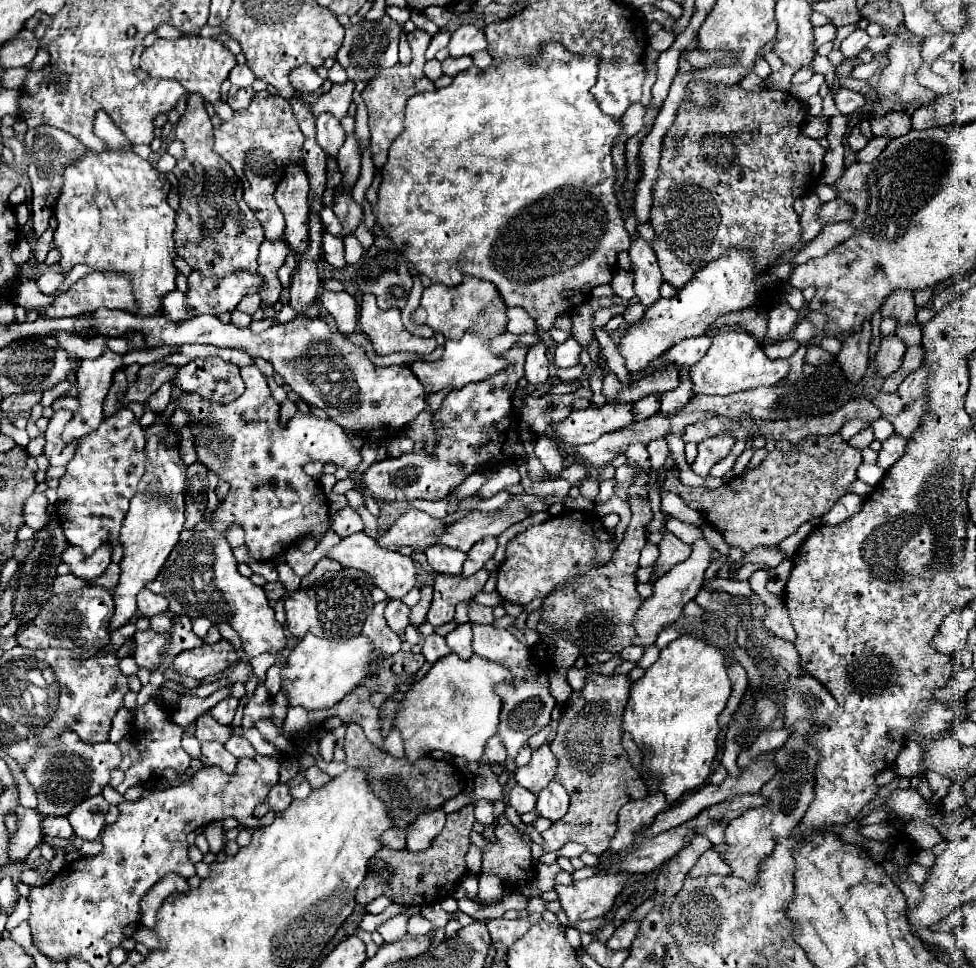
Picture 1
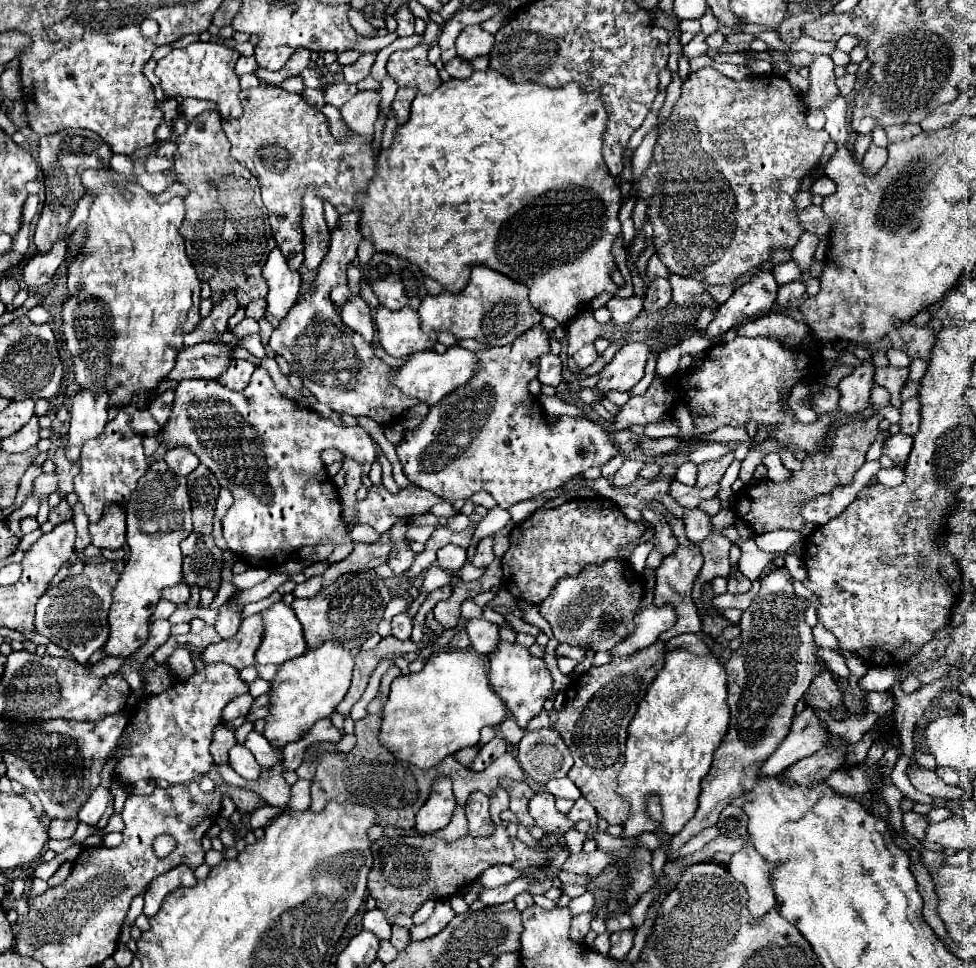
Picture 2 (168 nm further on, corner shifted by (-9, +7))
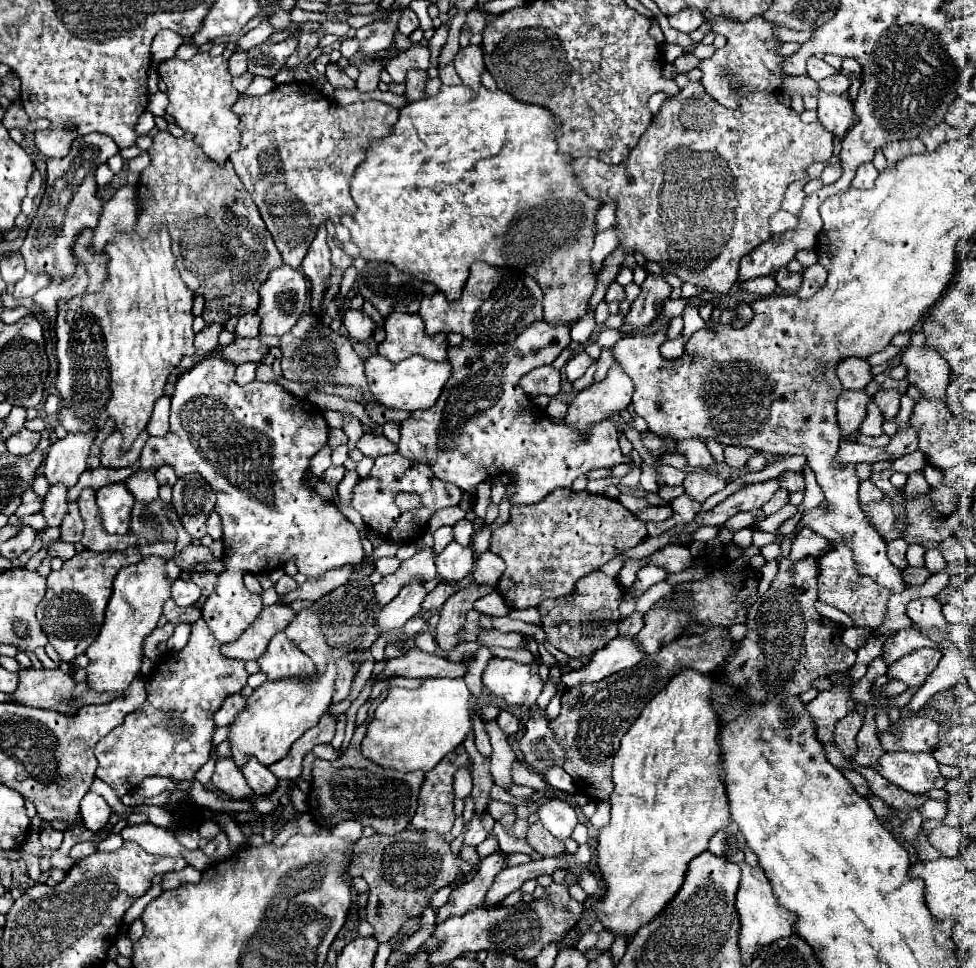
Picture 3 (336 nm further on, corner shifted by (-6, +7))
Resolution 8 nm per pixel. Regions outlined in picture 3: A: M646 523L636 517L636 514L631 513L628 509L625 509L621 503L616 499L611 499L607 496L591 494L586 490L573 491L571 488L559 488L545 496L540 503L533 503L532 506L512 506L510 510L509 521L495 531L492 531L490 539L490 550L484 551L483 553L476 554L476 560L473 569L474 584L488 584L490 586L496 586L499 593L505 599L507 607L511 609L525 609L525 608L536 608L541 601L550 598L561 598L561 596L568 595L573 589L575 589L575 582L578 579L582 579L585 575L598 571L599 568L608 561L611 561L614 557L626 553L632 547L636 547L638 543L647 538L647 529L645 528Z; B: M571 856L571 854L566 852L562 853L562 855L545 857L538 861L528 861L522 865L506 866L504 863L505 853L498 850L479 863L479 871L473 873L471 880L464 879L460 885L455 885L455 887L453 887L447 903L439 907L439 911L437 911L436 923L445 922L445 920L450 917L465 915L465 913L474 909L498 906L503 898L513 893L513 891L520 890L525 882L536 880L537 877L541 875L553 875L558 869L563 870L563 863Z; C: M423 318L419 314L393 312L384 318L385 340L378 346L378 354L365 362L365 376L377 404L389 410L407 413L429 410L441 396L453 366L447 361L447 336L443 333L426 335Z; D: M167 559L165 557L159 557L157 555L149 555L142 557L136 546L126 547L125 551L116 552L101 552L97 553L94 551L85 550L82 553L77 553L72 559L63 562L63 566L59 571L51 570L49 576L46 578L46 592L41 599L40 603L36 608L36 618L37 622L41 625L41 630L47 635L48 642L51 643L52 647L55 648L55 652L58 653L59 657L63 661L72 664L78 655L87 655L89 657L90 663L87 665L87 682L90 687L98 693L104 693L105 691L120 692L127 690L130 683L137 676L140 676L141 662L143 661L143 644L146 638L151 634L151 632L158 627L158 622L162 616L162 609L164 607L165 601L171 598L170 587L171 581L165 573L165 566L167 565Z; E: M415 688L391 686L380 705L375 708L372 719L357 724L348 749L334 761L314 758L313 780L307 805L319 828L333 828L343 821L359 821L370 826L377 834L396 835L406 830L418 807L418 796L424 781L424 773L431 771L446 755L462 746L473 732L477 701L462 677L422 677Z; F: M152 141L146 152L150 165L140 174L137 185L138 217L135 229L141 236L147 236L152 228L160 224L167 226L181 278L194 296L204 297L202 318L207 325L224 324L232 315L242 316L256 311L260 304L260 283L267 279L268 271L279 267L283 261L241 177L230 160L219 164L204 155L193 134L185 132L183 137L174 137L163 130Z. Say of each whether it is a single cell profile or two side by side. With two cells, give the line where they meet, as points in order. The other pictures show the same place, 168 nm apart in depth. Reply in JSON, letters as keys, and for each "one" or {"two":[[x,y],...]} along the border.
{"A":{"two":[[490,550],[505,565],[496,585]]},"B":{"two":[[506,866],[495,876],[486,891],[484,895],[486,906]]},"C":{"two":[[378,354],[393,362],[412,354],[420,354],[432,360],[446,360]]},"D":{"two":[[142,557],[139,561],[123,566],[116,573],[102,624],[84,654]]},"E":{"two":[[371,719],[360,742],[360,751],[367,758],[385,767],[403,772],[424,772]]},"F":"one"}

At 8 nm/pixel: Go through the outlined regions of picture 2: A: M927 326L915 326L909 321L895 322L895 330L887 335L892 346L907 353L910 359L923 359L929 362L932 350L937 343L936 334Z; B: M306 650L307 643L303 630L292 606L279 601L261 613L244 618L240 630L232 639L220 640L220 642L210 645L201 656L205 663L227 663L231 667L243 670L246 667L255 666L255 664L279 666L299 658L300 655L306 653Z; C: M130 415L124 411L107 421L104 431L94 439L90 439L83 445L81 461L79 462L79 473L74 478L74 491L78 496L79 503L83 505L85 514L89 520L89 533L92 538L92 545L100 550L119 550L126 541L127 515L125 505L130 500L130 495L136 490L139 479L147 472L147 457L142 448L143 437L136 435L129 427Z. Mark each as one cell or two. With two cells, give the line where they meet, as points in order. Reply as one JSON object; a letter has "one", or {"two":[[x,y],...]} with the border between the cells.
{"A":"one","B":{"two":[[261,613],[263,636],[254,654],[257,663]]},"C":{"two":[[124,506],[112,501],[95,522],[89,522]]}}

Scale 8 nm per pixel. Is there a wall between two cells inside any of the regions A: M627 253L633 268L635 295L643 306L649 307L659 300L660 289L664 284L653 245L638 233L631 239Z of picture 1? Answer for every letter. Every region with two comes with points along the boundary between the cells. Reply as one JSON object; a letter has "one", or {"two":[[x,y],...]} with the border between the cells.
{"A":"one"}

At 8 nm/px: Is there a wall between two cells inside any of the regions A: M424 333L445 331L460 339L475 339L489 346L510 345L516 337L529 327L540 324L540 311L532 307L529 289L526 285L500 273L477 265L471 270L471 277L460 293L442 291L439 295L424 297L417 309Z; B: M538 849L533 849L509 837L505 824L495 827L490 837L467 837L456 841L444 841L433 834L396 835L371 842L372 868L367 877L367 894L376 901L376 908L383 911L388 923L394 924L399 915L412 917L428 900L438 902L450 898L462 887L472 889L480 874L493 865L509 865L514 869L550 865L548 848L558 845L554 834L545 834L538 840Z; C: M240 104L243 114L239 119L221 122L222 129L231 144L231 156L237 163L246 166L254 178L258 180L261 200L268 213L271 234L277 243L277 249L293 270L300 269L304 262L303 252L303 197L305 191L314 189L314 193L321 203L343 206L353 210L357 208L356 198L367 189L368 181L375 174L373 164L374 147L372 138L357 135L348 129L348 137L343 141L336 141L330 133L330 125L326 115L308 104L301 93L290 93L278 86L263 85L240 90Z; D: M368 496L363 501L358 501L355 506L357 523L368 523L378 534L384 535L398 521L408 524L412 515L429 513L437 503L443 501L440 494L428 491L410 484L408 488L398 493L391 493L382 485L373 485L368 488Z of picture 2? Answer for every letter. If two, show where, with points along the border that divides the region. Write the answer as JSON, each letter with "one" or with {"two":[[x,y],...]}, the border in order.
{"A":"one","B":"one","C":"one","D":"one"}

